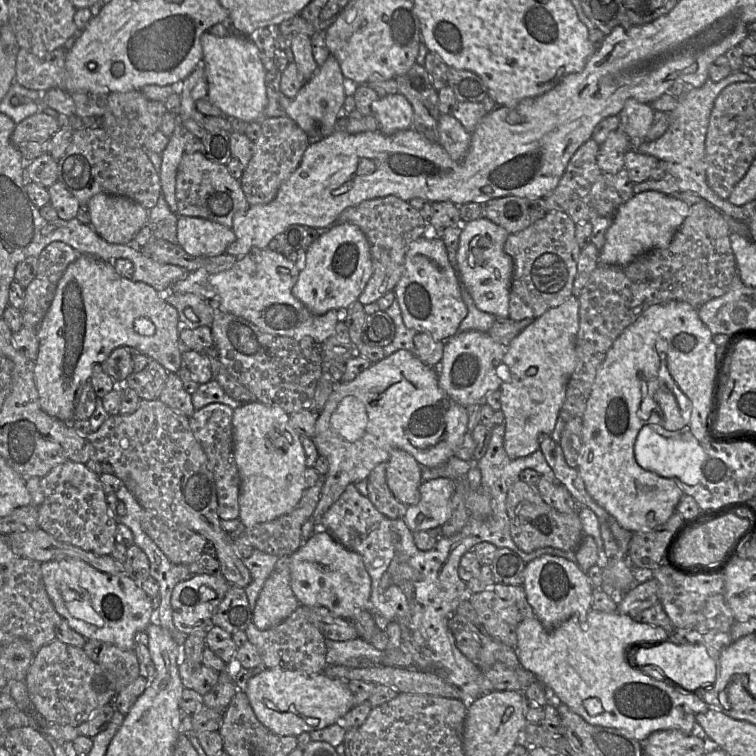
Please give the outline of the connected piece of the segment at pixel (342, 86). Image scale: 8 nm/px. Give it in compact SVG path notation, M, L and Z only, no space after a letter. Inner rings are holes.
M334 56L328 59L318 67L313 76L304 83L299 93L289 99L281 92L278 92L279 103L285 112L285 116L294 120L295 123L305 131L309 139L315 134L314 121L321 121L323 125L334 125L335 119L343 108L347 95L350 94L348 81L345 80L339 62Z

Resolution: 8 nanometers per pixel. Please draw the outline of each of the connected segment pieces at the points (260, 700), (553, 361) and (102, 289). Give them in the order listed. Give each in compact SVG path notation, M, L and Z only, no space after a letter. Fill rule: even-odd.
M265 669L251 678L246 692L257 719L272 733L295 736L340 724L355 706L348 682L323 673Z
M570 296L520 331L507 347L496 373L502 379L501 411L505 420L504 449L512 460L539 450L544 437L553 433L564 403L568 381L576 367L579 300Z
M82 255L71 263L60 278L51 305L36 330L39 351L34 361L34 376L40 406L49 415L64 421L74 420L74 410L83 386L89 381L95 366L100 366L118 347L127 347L157 361L166 371L177 372L182 367L179 332L182 328L177 310L167 303L163 292L143 282L121 277L112 264Z

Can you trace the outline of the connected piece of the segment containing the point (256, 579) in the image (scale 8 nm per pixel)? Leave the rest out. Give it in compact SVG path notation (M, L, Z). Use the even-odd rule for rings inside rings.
M254 549L250 557L242 559L243 564L251 574L251 582L244 588L250 605L253 607L259 597L260 591L275 568L279 557Z

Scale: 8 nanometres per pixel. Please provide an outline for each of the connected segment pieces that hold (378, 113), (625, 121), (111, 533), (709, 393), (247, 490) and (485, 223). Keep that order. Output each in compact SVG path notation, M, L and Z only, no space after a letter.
M401 94L379 97L372 103L371 109L379 130L386 135L410 129L412 126L412 105Z
M627 99L617 115L619 130L625 133L631 142L640 142L647 134L653 122L653 109L635 99Z
M67 462L40 478L44 501L39 506L38 525L55 539L100 556L111 555L118 522L109 508L99 476L85 464Z
M670 301L650 307L630 324L614 341L598 369L581 418L582 445L577 471L591 498L631 533L649 532L664 524L684 495L675 481L637 463L634 446L641 428L650 424L660 425L668 431L688 428L698 442L713 442L709 420L723 348L717 349L713 334L699 318L697 308L687 302Z
M256 401L243 403L240 407L235 408L233 410L232 428L233 428L234 459L240 475L240 494L239 494L240 512L238 519L242 522L244 527L252 527L258 523L269 522L288 513L299 502L304 491L308 487L305 480L305 471L307 468L306 456L303 445L301 443L301 437L290 423L290 415L277 406L272 406Z
M487 219L463 223L456 250L457 263L462 281L475 306L497 319L509 317L509 298L513 276L513 260L506 254L504 245L510 234Z

